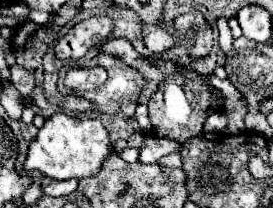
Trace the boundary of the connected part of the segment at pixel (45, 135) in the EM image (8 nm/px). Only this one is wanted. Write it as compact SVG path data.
M53 114L39 128L37 138L29 144L29 154L23 164L25 170L39 170L43 176L53 180L69 180L69 178L87 178L97 174L103 160L113 152L109 134L101 122L95 118L75 118L67 114Z

